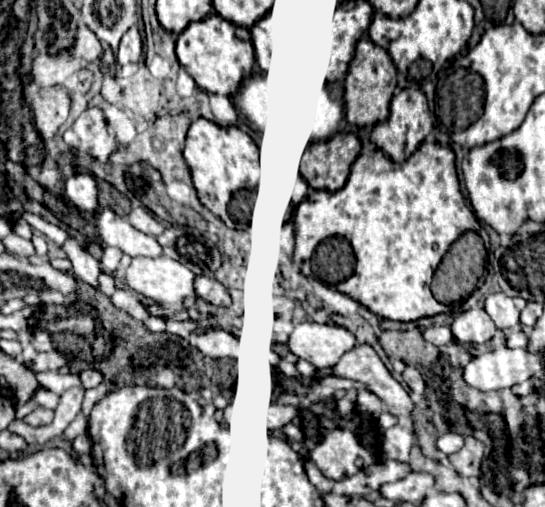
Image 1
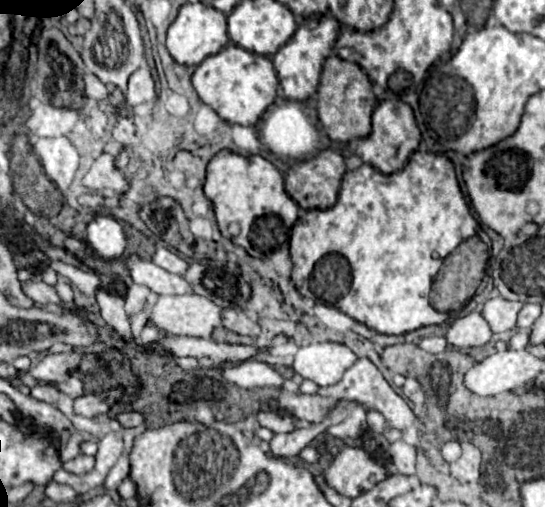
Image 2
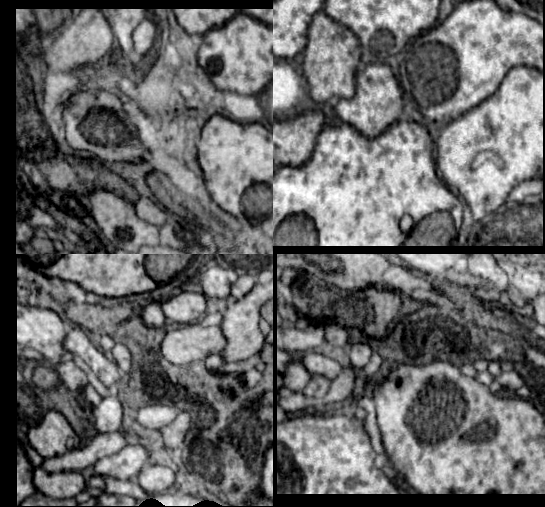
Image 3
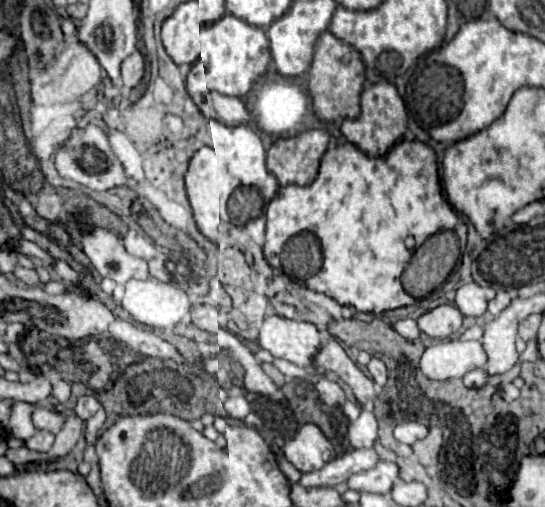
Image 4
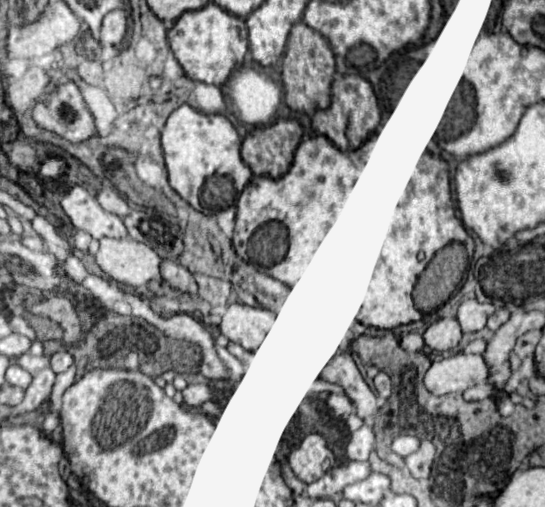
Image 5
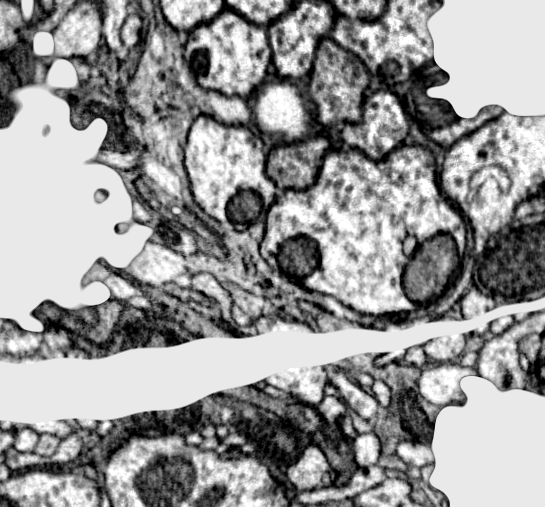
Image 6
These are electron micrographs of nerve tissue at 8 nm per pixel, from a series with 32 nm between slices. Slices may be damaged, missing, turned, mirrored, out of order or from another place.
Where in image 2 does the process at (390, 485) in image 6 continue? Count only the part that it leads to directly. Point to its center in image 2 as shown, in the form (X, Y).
(418, 502)

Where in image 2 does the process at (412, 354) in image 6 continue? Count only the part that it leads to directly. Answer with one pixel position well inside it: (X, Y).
(436, 345)

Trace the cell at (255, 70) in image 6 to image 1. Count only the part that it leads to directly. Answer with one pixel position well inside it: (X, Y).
(215, 54)

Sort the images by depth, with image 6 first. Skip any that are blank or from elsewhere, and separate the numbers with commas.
6, 3, 4, 5, 1, 2

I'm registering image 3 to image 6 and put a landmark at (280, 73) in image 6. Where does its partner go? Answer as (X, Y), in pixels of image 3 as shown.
(276, 55)

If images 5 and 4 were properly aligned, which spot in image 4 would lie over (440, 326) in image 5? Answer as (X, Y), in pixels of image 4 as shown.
(435, 310)

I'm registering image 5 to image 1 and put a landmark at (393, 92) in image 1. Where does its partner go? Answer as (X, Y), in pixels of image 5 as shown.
(331, 76)

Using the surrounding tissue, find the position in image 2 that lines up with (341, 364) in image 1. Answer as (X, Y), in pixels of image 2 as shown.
(345, 383)

